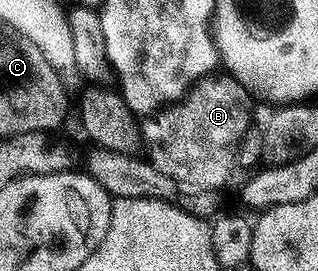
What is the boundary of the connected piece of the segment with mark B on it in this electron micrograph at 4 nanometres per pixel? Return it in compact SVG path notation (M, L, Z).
M209 76L200 79L171 108L157 110L155 114L145 117L142 122L142 146L148 153L146 158L154 168L172 177L184 188L199 188L201 191L215 191L232 174L232 165L236 162L241 149L243 133L253 125L252 102L250 91L236 78Z

